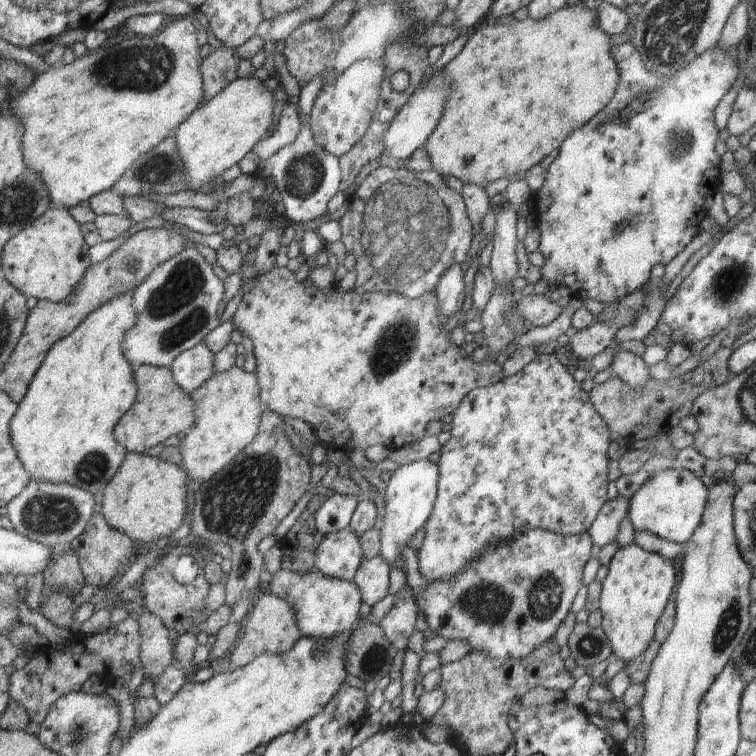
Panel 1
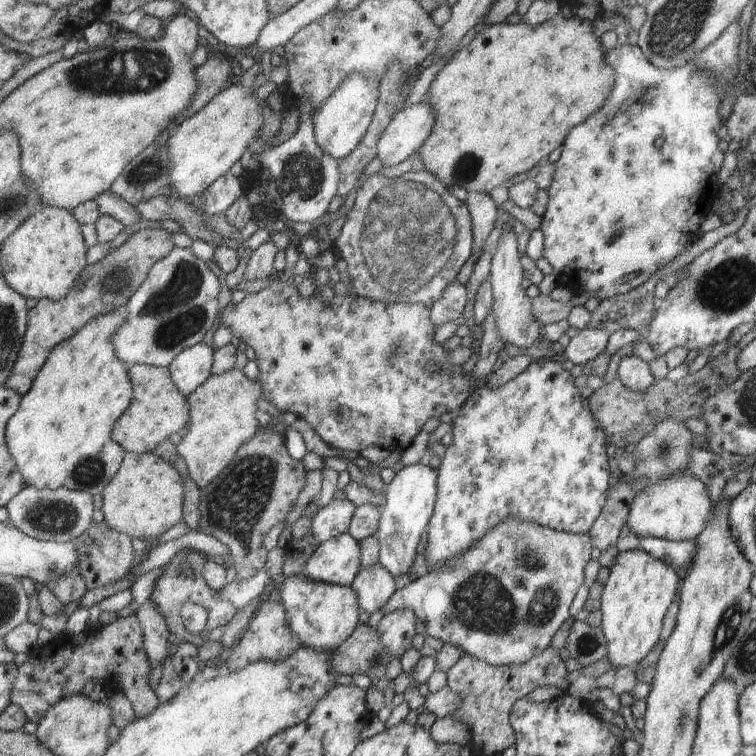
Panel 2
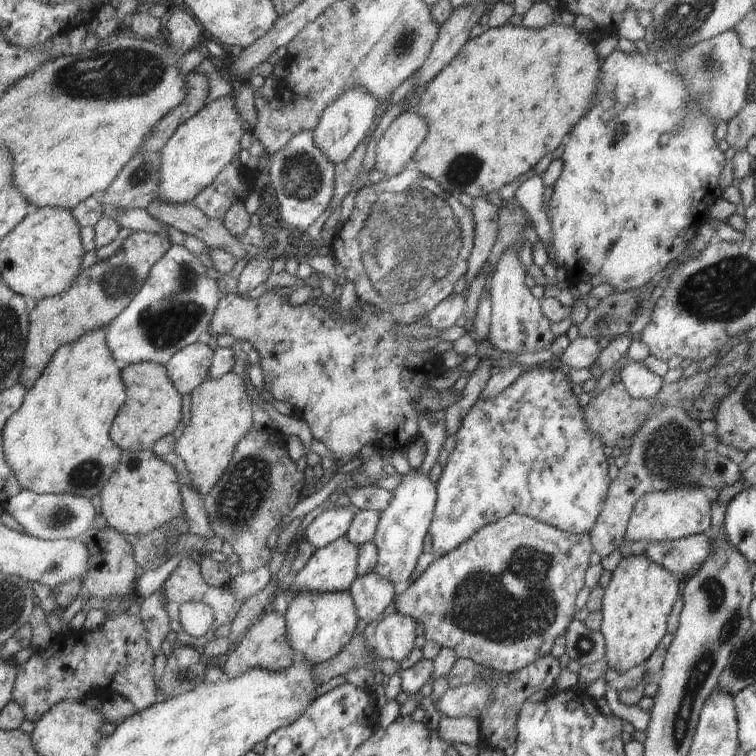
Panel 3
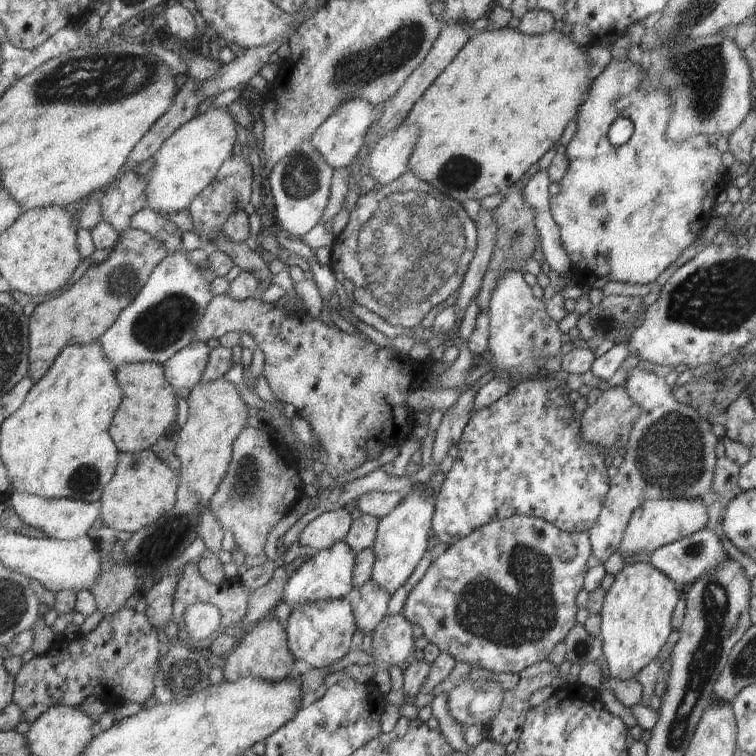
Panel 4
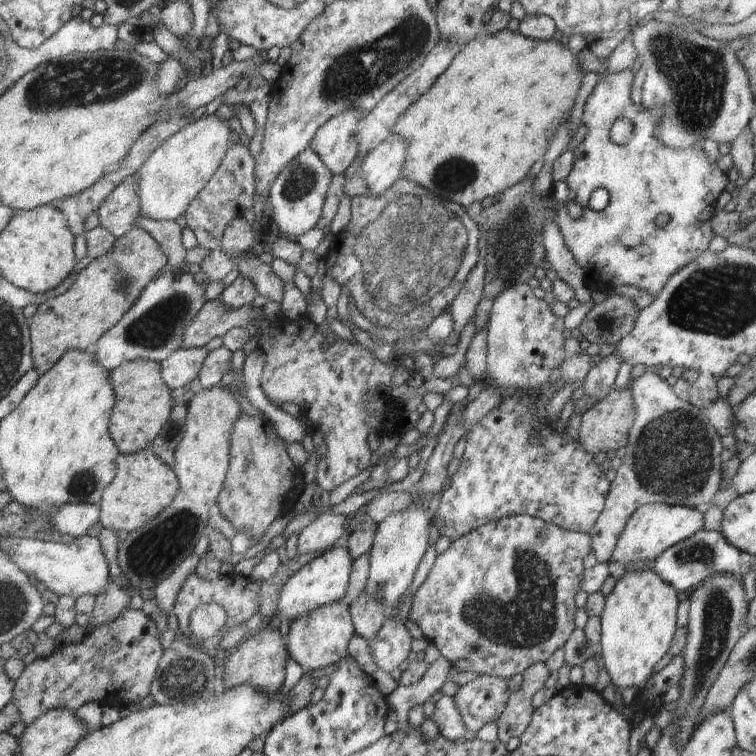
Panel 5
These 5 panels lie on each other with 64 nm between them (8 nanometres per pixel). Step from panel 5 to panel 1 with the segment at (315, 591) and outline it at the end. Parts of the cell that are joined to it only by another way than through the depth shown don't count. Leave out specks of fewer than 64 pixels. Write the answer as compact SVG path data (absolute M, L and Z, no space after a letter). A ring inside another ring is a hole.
M340 530L323 537L313 568L330 578L353 580L363 558L358 536L352 530Z

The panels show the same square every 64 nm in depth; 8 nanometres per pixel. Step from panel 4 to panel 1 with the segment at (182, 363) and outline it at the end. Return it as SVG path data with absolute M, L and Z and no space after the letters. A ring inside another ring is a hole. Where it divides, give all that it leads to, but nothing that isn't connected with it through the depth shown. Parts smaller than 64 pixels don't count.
M203 342L181 352L169 366L176 384L191 395L214 373L215 353Z

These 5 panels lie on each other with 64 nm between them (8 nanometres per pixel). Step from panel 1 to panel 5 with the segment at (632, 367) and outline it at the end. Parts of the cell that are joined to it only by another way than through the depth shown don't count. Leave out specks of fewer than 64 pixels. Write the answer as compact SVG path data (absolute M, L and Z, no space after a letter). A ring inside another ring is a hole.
M648 371L633 380L634 424L627 438L626 454L594 528L589 532L591 551L598 563L608 563L616 543L632 513L644 504L672 504L700 508L708 504L722 479L721 436L701 409L672 391L656 371Z

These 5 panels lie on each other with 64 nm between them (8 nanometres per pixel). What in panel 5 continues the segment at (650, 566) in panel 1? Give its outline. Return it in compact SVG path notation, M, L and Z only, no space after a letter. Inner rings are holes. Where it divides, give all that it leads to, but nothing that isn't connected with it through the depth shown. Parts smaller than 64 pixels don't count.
M647 569L626 572L605 599L600 616L604 666L616 686L642 689L672 644L681 595L654 570Z

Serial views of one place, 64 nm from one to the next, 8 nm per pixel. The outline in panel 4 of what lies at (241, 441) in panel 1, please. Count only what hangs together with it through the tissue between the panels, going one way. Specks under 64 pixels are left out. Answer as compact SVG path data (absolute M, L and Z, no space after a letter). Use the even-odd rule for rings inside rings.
M224 377L214 382L200 382L189 391L187 398L188 417L184 427L179 429L179 439L175 453L180 460L180 486L176 493L176 504L158 522L142 528L124 542L124 556L132 568L140 587L146 578L162 578L170 564L198 538L200 506L205 506L216 494L224 478L236 435L248 425L248 404L244 402L240 390Z

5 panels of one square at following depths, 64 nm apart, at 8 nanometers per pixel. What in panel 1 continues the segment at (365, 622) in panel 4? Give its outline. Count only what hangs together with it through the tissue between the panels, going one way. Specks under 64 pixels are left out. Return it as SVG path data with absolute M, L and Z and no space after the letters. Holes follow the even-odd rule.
M380 554L372 558L363 558L353 580L362 594L364 604L374 606L388 594L390 571L390 566L382 560Z

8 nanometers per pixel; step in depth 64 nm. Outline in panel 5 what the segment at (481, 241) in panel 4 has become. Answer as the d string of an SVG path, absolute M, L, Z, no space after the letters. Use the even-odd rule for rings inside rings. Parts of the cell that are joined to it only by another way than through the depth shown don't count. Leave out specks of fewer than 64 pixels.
M480 254L478 262L474 264L472 272L466 276L466 282L462 286L458 296L452 301L447 312L452 316L454 322L454 334L449 342L457 344L457 338L460 332L464 330L464 326L475 318L476 304L480 302L485 284L486 262L484 262L484 254Z

